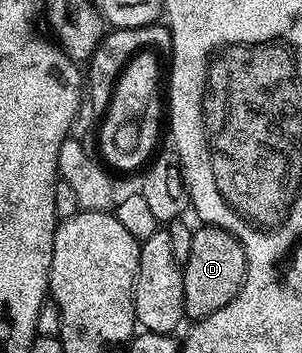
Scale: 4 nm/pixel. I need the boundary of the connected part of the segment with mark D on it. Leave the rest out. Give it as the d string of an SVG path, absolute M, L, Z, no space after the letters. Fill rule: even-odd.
M202 225L199 228L192 237L192 254L182 267L185 318L190 321L207 319L216 309L224 309L224 305L238 296L246 279L246 254L241 241L223 227Z

